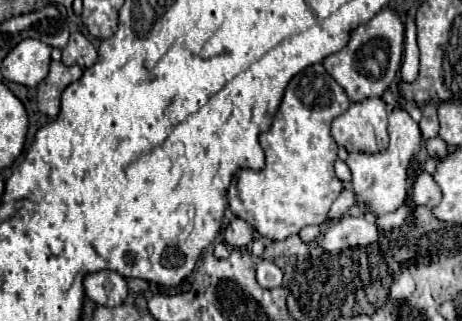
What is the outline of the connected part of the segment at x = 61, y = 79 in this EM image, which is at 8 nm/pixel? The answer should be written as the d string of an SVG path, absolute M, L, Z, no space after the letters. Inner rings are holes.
M53 61L49 67L49 75L45 81L37 87L37 105L39 111L51 119L59 115L59 105L61 105L61 93L67 85L75 83L83 75L83 69L73 65L65 67L59 61Z

